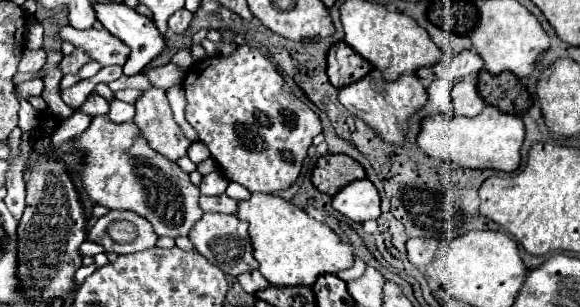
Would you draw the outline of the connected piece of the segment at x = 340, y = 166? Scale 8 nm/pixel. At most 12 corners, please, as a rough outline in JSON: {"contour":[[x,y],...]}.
{"contour":[[324,154],[312,184],[334,196],[364,176],[364,168],[346,154]]}

